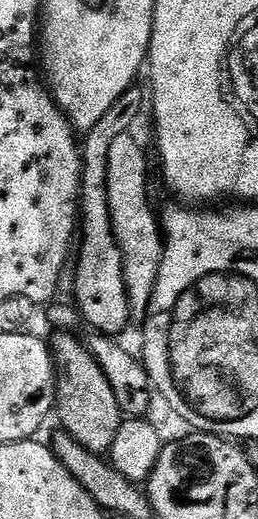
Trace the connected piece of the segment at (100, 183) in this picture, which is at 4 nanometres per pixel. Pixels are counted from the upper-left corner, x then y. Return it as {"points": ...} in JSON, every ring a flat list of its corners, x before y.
{"points":[[138,89,126,91,92,125,90,131,85,132,80,143,82,153,82,189,80,192,80,242,76,247,78,264,74,267,74,299,76,310,81,322,94,327,95,332,117,336,126,323,131,322,128,293,125,291,124,271,121,267,121,253,113,237,112,221,109,219,108,195,105,182,108,178,108,151,116,137,131,130,142,111,142,95]]}

